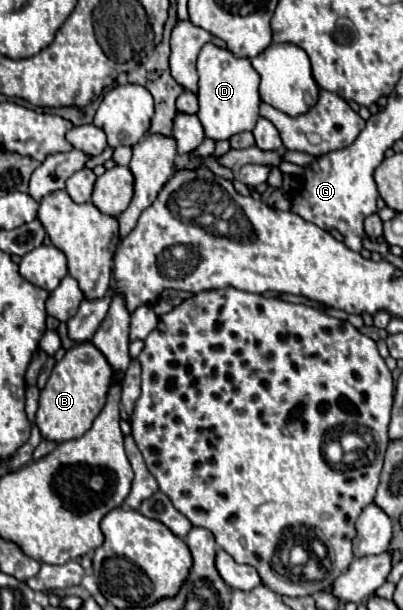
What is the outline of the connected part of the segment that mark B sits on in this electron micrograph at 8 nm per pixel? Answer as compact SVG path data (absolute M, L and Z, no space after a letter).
M81 342L71 350L67 350L65 356L55 364L39 396L35 424L39 426L41 436L53 442L65 442L83 436L83 432L91 428L95 416L101 412L107 400L111 378L113 378L111 364L107 364L107 358L91 342Z

